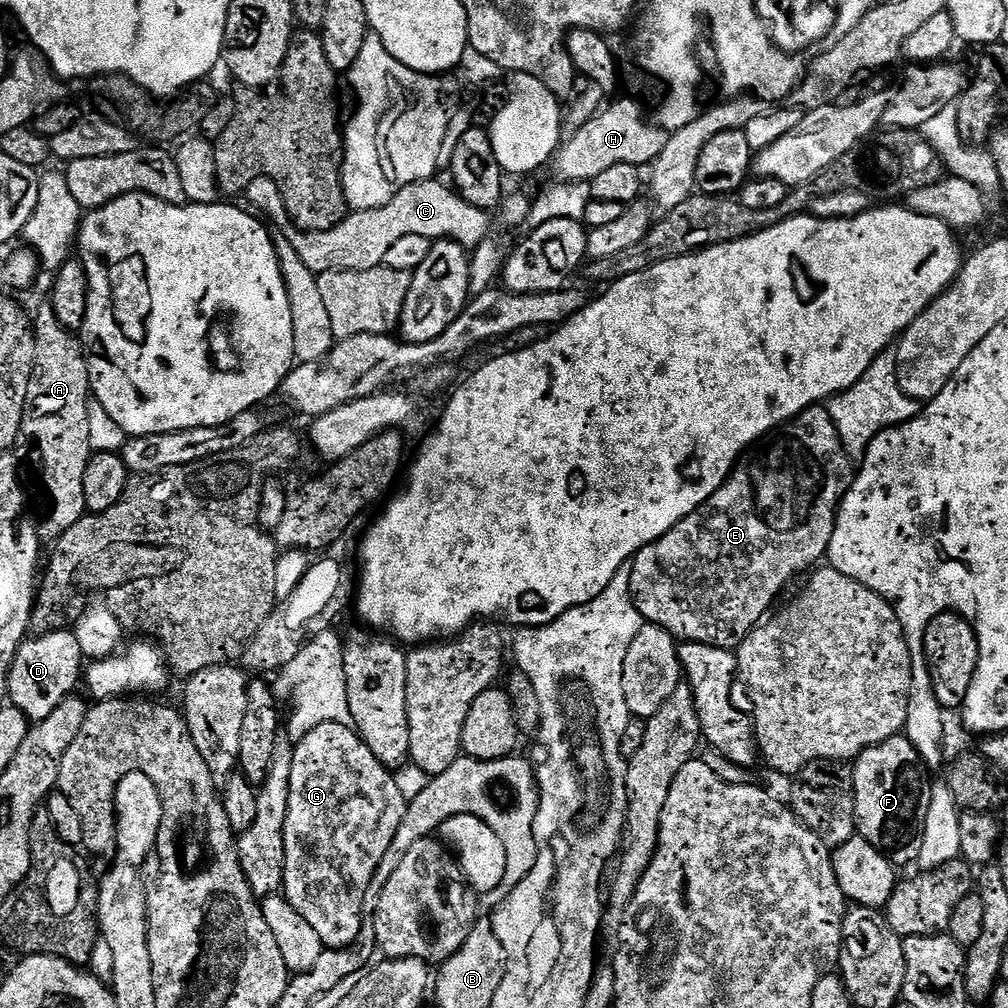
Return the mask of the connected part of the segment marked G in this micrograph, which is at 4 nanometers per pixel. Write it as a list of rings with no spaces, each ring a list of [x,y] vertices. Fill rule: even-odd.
[[[336,723],[322,724],[314,730],[310,730],[305,737],[294,744],[292,750],[292,765],[290,766],[290,800],[286,810],[286,826],[284,827],[284,886],[282,895],[288,900],[294,910],[298,910],[303,918],[310,924],[311,929],[318,934],[325,949],[348,948],[360,933],[361,924],[365,923],[364,899],[368,896],[368,887],[376,880],[376,871],[398,830],[398,826],[404,817],[406,801],[402,792],[398,790],[395,775],[385,768],[374,754],[370,754],[370,746],[360,740],[355,730],[346,725]]]

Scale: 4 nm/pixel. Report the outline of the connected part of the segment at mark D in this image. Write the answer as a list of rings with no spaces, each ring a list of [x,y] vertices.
[[[72,630],[51,632],[45,636],[25,639],[16,651],[12,669],[8,675],[8,698],[11,707],[22,710],[29,721],[45,720],[54,714],[54,710],[66,699],[77,691],[76,683],[81,683],[82,669],[85,667],[84,652],[80,649],[80,640]]]

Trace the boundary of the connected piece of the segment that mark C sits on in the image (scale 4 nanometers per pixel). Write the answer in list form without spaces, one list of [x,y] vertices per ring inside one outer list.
[[[433,178],[406,186],[398,190],[396,197],[386,206],[378,206],[369,212],[349,211],[341,224],[325,232],[289,231],[288,241],[294,250],[298,250],[298,258],[302,258],[302,262],[317,274],[330,270],[357,272],[381,267],[390,246],[407,235],[421,235],[431,242],[447,238],[461,244],[465,250],[479,249],[483,245],[480,243],[488,236],[489,213],[483,208],[470,206],[459,192],[438,181]]]

